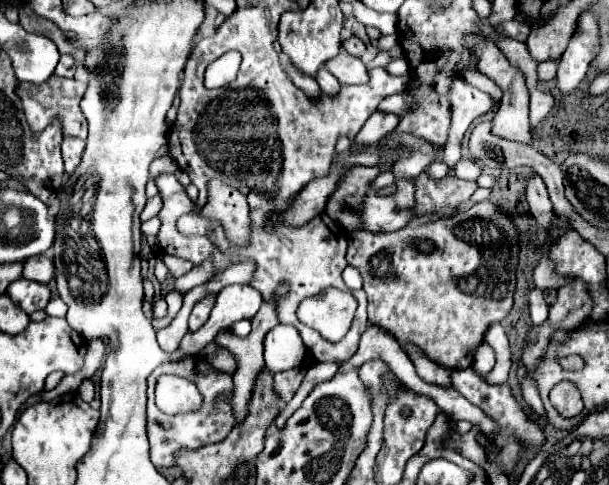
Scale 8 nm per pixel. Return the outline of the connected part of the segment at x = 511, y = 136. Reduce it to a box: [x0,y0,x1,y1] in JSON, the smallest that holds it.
[466,38,532,144]

